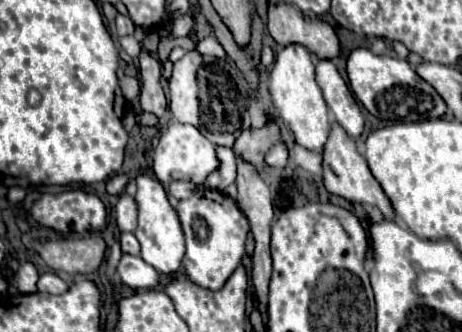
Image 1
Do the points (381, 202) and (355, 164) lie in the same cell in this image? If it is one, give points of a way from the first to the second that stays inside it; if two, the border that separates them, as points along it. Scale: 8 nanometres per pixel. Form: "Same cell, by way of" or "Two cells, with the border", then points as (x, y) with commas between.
Same cell, by way of (360, 190)

